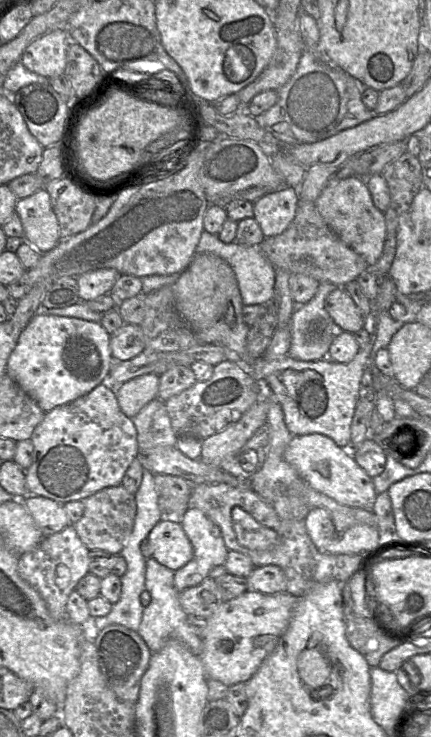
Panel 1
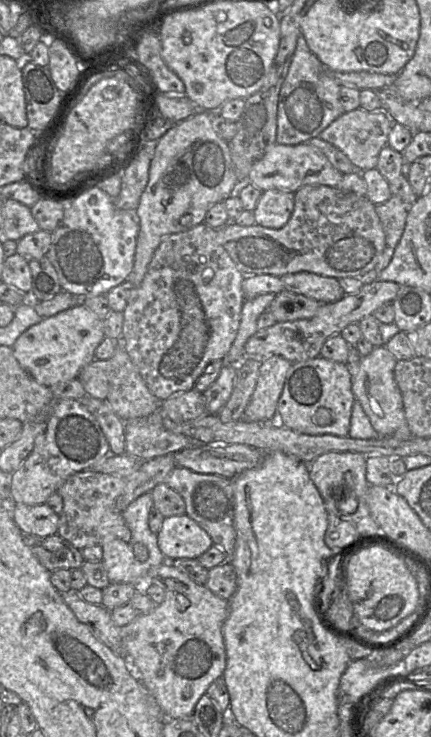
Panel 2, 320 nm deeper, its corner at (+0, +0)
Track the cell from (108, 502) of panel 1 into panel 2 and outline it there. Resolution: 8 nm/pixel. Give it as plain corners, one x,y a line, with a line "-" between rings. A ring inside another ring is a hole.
84,470
69,476
56,491
63,499
57,534
79,550
102,545
114,539
129,541
131,531
122,512
115,506
116,499
123,493
125,486
126,479
122,477
92,470

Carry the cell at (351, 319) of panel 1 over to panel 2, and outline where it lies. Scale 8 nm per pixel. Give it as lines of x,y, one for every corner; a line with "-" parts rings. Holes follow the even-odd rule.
310,272
286,274
280,278
284,290
302,294
321,303
336,302
345,295
337,278

